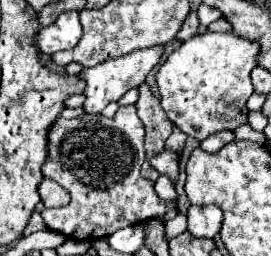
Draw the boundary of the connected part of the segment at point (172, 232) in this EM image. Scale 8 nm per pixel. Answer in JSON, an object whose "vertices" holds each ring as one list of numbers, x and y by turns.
{"vertices":[[178,212,172,220,166,222,166,238,170,240,182,232,186,232,186,216,182,212]]}

